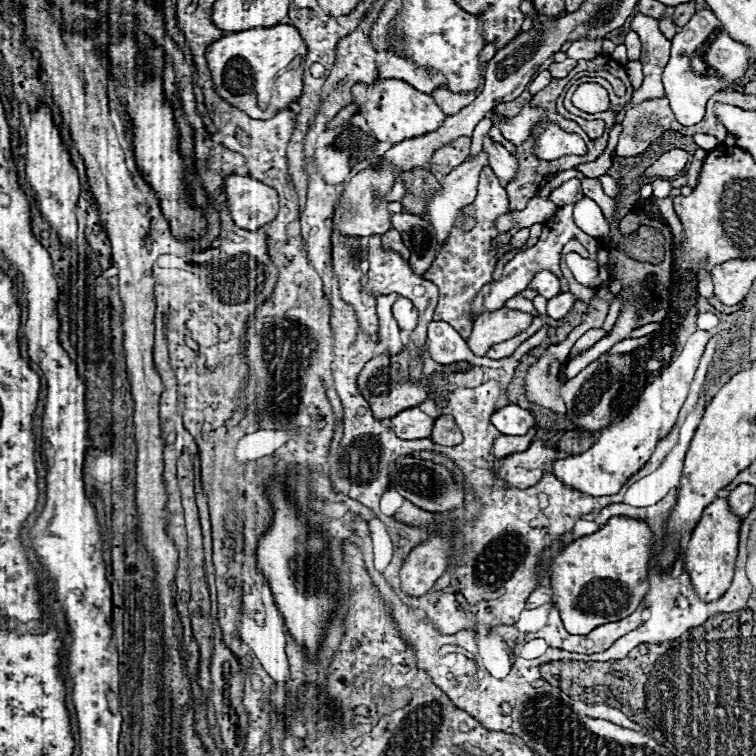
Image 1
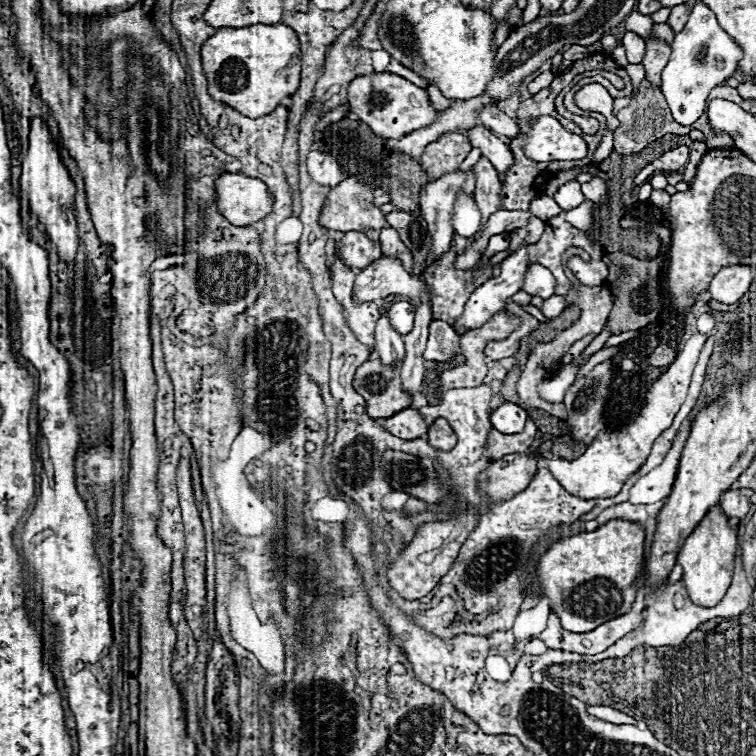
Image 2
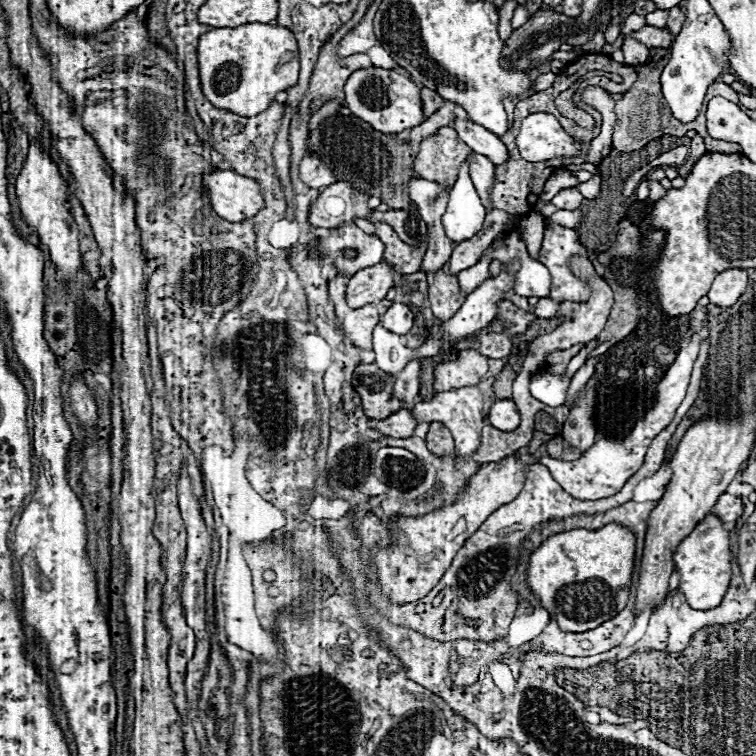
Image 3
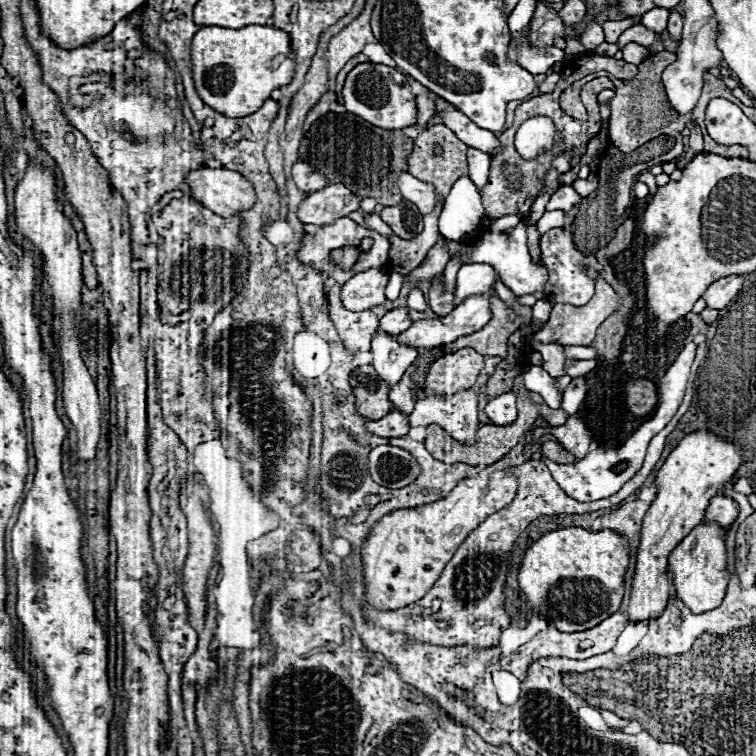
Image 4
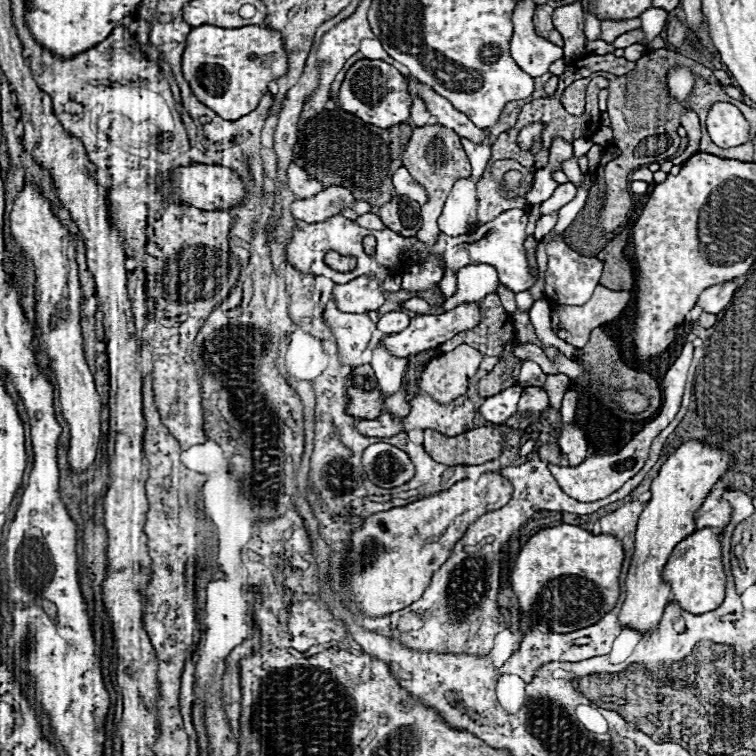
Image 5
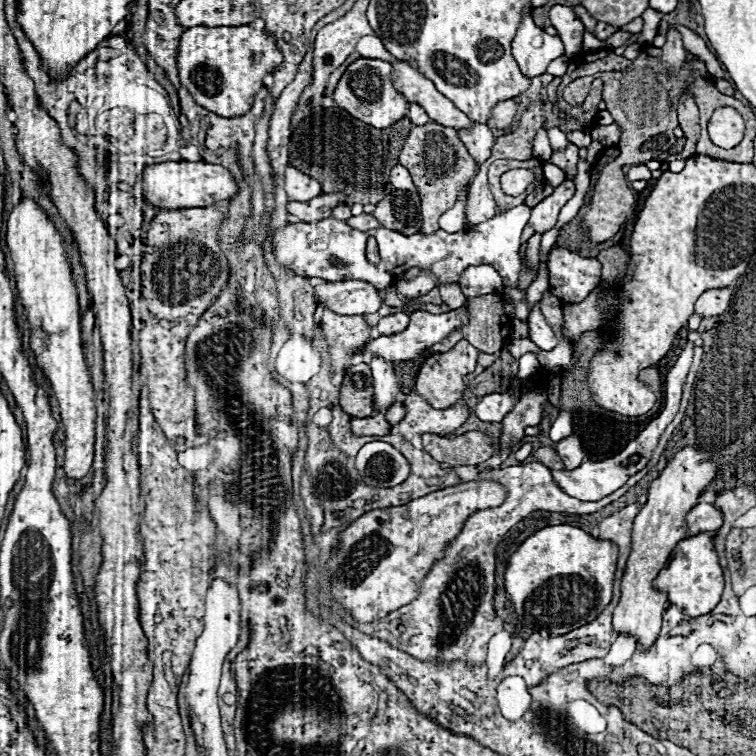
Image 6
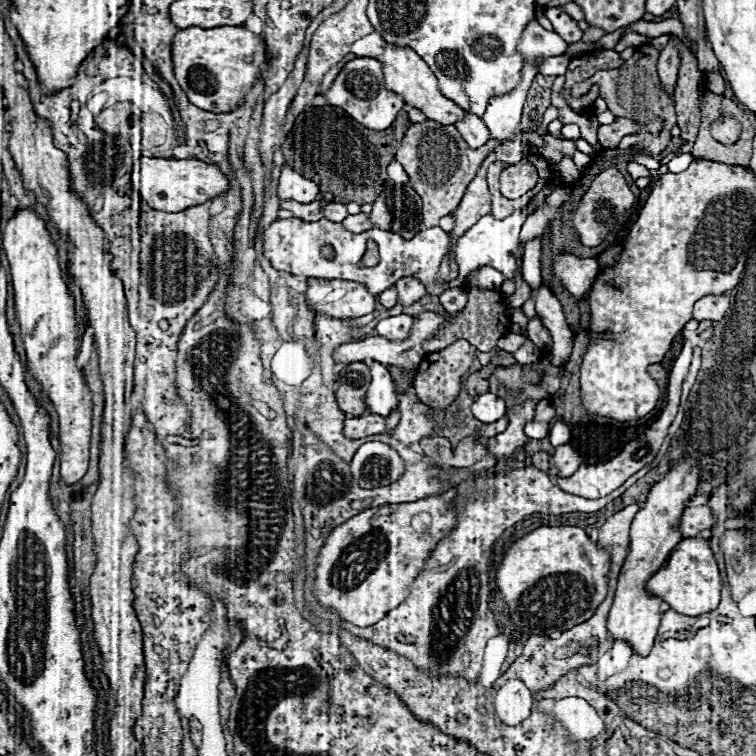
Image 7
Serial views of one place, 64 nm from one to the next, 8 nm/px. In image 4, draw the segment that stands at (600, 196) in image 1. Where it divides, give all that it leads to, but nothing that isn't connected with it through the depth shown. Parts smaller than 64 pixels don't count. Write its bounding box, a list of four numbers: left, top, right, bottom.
[572,173,598,198]

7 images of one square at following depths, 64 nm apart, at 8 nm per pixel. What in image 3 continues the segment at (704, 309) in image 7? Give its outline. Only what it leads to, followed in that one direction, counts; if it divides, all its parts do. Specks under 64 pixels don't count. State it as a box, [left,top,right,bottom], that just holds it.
[708,268,748,306]

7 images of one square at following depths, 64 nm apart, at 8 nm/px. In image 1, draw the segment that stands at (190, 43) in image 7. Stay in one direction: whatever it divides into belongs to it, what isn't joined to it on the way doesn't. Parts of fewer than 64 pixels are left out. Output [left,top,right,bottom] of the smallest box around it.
[206,24,306,120]

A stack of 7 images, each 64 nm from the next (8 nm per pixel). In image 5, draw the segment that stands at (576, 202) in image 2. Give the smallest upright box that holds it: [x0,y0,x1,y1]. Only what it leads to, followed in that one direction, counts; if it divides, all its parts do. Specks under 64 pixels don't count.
[540,184,576,214]

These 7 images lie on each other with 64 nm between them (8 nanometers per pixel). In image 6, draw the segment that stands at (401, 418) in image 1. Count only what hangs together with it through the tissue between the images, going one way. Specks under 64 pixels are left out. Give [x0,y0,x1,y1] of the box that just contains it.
[350,414,392,436]

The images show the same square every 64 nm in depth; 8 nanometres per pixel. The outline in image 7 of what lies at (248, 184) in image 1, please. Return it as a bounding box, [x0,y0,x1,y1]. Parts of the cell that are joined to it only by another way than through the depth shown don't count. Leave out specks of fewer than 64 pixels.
[132,158,228,212]

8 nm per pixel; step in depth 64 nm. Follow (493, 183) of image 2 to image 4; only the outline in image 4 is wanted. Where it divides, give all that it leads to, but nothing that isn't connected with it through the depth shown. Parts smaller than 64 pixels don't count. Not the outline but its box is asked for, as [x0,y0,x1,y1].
[468,148,490,190]

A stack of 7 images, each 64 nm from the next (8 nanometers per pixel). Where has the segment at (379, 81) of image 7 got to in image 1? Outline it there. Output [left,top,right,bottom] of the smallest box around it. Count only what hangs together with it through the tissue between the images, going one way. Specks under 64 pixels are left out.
[352,80,446,144]

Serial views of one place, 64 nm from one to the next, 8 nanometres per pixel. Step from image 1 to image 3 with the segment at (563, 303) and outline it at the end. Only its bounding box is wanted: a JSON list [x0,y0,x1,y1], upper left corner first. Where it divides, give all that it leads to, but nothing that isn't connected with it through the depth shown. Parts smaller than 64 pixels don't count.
[534,298,560,316]

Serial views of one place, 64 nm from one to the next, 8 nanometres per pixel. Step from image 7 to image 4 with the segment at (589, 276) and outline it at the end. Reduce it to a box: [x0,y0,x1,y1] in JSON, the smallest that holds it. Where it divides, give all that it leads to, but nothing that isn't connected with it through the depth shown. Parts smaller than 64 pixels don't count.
[542,228,602,306]

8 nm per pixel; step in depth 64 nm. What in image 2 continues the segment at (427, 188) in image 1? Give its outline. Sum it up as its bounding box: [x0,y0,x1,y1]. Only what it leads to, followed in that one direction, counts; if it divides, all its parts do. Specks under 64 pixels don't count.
[320,118,434,212]

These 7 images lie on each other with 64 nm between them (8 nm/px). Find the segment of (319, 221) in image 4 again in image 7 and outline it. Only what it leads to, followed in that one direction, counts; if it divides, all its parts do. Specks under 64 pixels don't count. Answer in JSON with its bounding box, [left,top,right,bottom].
[282,200,328,222]

